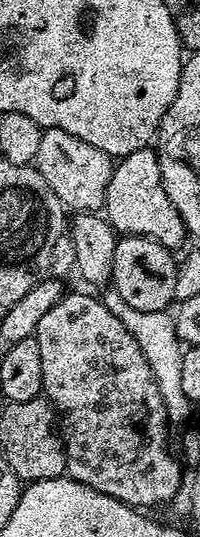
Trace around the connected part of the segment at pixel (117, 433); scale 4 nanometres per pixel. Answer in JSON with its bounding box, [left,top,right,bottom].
[34,293,184,508]

